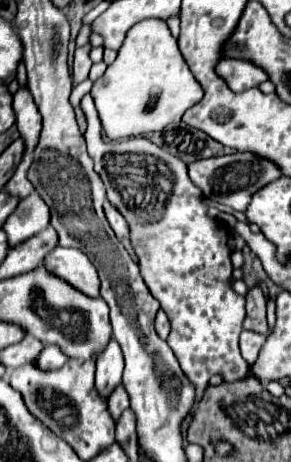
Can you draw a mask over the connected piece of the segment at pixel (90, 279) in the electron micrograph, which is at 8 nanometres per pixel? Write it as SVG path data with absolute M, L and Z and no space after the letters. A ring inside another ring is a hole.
M55 246L45 258L47 270L67 280L71 286L87 296L99 296L99 278L91 260L75 248Z

